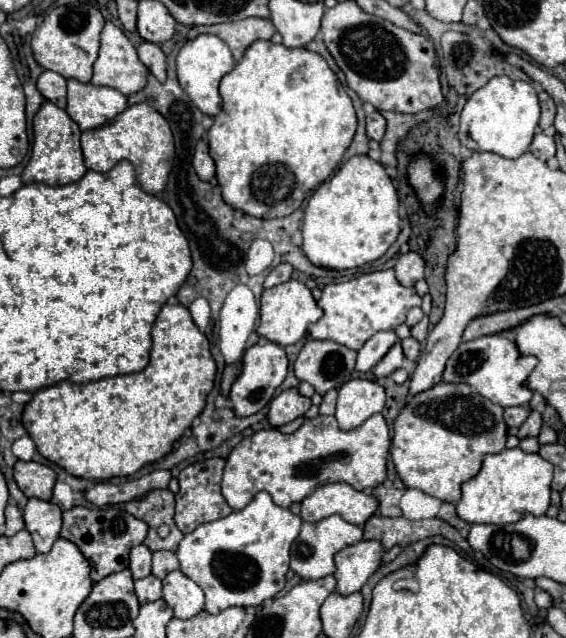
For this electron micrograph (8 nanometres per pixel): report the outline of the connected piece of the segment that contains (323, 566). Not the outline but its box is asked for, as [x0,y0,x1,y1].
[291,515,363,579]

